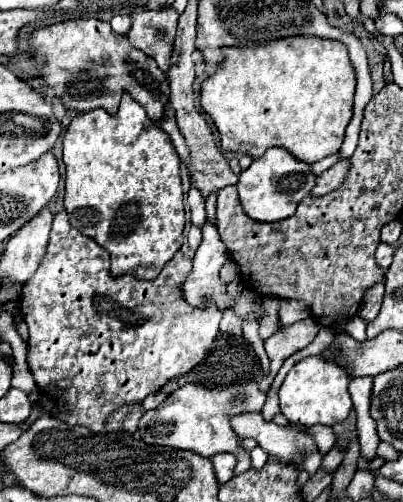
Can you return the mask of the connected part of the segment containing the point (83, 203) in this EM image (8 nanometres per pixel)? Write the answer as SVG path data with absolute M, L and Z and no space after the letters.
M123 93L117 113L107 113L105 109L93 109L93 111L87 111L87 113L81 113L81 115L73 117L71 125L67 127L67 131L63 135L63 163L65 163L65 169L67 169L67 177L65 177L65 211L69 213L71 227L75 227L83 235L95 239L103 249L109 251L109 255L111 255L111 273L113 275L125 275L125 273L133 273L133 271L147 271L147 279L155 279L159 275L159 271L163 269L163 265L171 259L171 255L175 255L179 251L179 247L183 243L183 225L185 225L183 189L181 189L181 179L179 179L181 161L179 161L179 155L177 155L171 139L167 139L167 133L159 127L157 121L147 117L143 107L129 93Z

